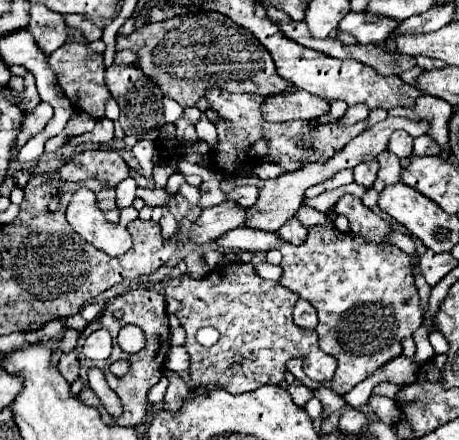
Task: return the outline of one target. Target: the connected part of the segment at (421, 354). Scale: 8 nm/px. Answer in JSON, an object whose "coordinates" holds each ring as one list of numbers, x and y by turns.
{"coordinates":[[422,323,422,327,418,329,418,333,414,333,412,335,412,339,414,339,414,343,416,343,416,361,418,363,426,363,426,361,430,361,432,357,434,357,434,349,432,349,432,345,430,345,430,341,428,341,428,327,426,327,426,323]]}

